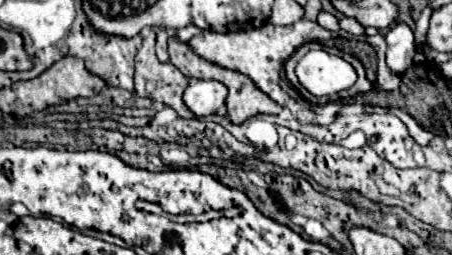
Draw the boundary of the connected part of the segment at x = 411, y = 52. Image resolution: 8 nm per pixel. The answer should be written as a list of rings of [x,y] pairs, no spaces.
[[[397,22],[391,26],[391,30],[385,34],[387,38],[387,66],[395,76],[405,74],[405,70],[413,64],[415,56],[415,42],[413,42],[413,32],[409,26],[403,22]]]

